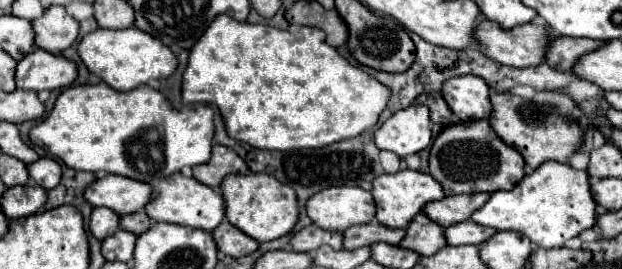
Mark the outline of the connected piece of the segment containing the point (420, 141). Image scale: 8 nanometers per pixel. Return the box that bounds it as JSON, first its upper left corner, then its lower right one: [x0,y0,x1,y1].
[375,104,431,158]

